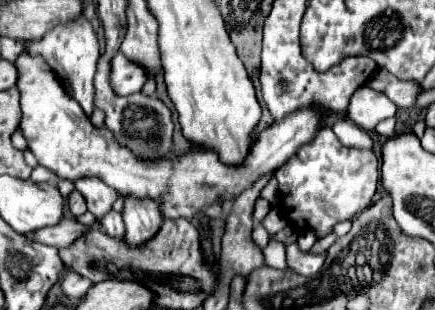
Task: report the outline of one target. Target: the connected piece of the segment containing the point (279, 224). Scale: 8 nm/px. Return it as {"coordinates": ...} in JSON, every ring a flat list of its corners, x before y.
{"coordinates":[[270,210,270,214,262,220,262,224,264,224,264,228,270,232,270,236,274,236,274,234,278,234,280,230,284,230,286,228,286,220,284,220,284,216,280,214,280,212,276,212,276,210]]}

